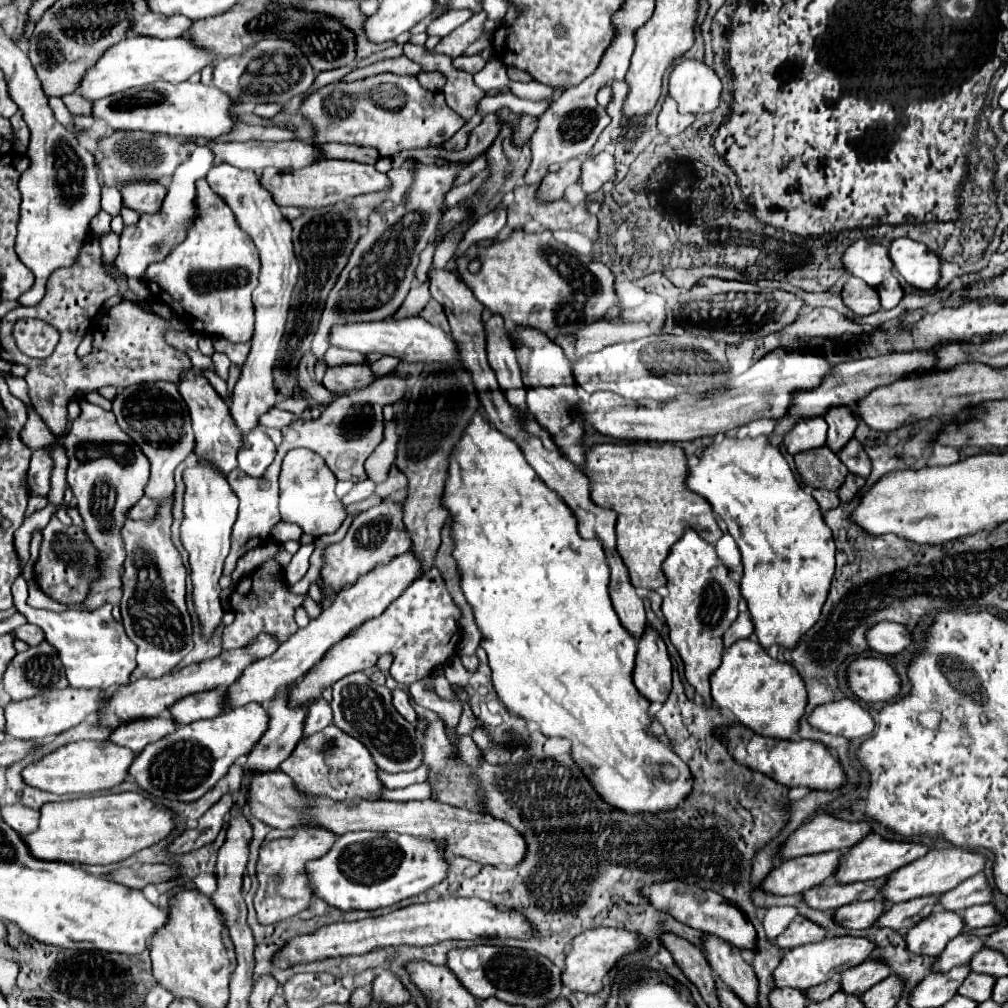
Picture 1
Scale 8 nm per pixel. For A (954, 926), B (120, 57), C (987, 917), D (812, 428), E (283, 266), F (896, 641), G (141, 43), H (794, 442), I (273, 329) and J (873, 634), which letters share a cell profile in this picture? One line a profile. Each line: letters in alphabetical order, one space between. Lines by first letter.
A
B G
C
D H
E I
F J

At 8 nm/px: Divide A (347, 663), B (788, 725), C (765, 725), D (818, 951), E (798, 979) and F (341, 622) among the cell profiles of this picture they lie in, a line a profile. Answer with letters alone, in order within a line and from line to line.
A
B C
D E
F

